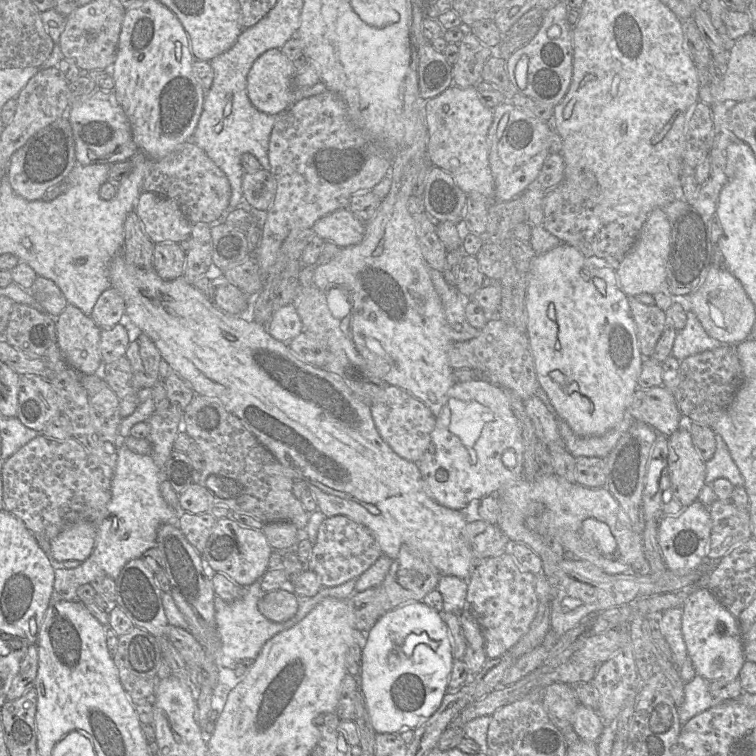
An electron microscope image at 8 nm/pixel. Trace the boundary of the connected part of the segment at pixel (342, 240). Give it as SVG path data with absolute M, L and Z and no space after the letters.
M339 209L319 219L312 231L314 235L325 241L333 242L340 248L346 248L363 240L365 228L366 223L349 209Z

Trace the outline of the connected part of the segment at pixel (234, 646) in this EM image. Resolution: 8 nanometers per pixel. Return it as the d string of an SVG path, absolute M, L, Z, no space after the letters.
M261 579L243 588L243 595L233 602L225 602L217 595L214 598L215 622L221 639L220 650L216 654L215 662L220 667L234 670L244 659L254 660L264 644L277 633L290 629L300 622L313 608L326 598L346 599L355 593L356 579L349 580L336 587L322 587L313 597L298 598L298 610L289 620L281 623L273 622L261 614L258 602L264 595L261 589Z

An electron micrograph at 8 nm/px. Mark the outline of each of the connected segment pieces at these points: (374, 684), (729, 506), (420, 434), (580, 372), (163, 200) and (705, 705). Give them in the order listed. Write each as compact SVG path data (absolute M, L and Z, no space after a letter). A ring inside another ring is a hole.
M423 601L405 603L382 615L366 633L358 675L372 726L376 733L396 734L402 727L415 729L430 718L440 707L446 693L453 666L451 634L441 612ZM426 633L437 644L433 650L428 644L418 644L410 657L402 651L405 638L411 634Z
M714 501L709 508L712 528L710 536L710 550L707 559L718 561L735 546L752 537L750 514L747 511L739 510L731 502Z
M385 385L373 400L371 413L380 436L392 450L401 458L418 463L429 449L436 424L427 405L400 387Z
M561 243L543 254L536 255L531 262L527 273L526 308L527 335L533 355L536 376L541 388L548 395L557 413L573 432L581 436L599 436L614 428L628 415L627 408L634 392L638 388L637 380L644 359L639 349L636 326L631 315L628 296L622 291L618 283L616 271L607 264L599 262L597 258L587 258L575 247Z
M143 191L136 203L136 213L155 244L179 243L192 233L192 222L173 199Z
M698 674L691 682L685 684L684 701L677 708L682 726L699 713L718 706L723 702L711 695L709 686L710 681Z

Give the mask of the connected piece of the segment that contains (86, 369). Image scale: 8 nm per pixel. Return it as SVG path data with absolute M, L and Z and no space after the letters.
M68 304L56 319L56 330L57 344L73 368L85 375L101 372L101 328L90 316Z

